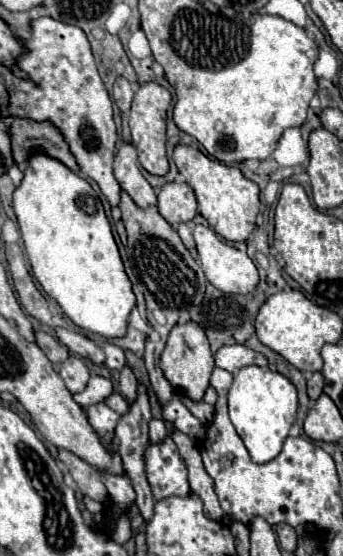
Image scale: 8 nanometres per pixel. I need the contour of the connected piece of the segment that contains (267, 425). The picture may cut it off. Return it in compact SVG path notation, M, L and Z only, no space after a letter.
M243 366L235 372L229 390L229 418L241 436L251 460L257 464L271 462L283 448L283 442L295 422L297 414L297 390L279 372L271 372L261 366Z

